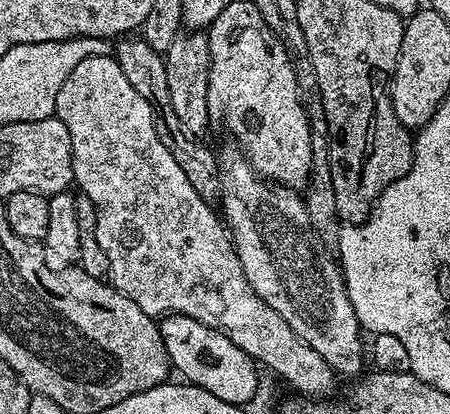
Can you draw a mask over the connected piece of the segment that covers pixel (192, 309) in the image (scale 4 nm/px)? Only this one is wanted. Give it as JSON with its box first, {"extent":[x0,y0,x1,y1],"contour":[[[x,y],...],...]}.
{"extent":[54,54,336,396],"contour":[[[113,54],[84,57],[84,61],[80,61],[80,65],[76,65],[72,69],[72,73],[68,73],[64,85],[60,85],[60,93],[56,93],[54,115],[60,121],[64,121],[64,125],[68,125],[68,137],[72,137],[74,183],[90,198],[91,205],[98,207],[98,212],[93,212],[92,215],[96,225],[96,241],[100,241],[100,249],[104,249],[104,257],[108,257],[108,269],[110,270],[108,279],[109,282],[113,283],[115,289],[127,295],[132,301],[136,301],[136,305],[140,305],[140,309],[144,309],[144,313],[149,315],[155,317],[187,315],[212,329],[224,332],[233,343],[240,345],[240,349],[244,349],[244,353],[250,355],[255,364],[261,365],[263,368],[266,366],[268,370],[275,371],[280,378],[287,379],[298,390],[295,392],[299,396],[329,396],[329,391],[334,387],[336,372],[330,368],[328,361],[324,361],[324,357],[320,357],[320,353],[316,353],[316,349],[312,349],[312,345],[300,341],[300,337],[296,337],[296,333],[292,333],[288,321],[284,321],[284,317],[280,317],[280,313],[276,313],[276,309],[272,309],[264,301],[260,301],[260,297],[256,297],[252,285],[248,285],[248,277],[244,277],[240,257],[236,253],[234,240],[230,238],[230,232],[225,222],[220,218],[219,212],[215,208],[214,212],[210,208],[213,206],[207,200],[202,199],[200,193],[196,193],[196,189],[192,189],[188,177],[184,177],[184,169],[180,169],[180,165],[176,165],[175,159],[172,158],[172,153],[168,153],[168,149],[164,149],[159,135],[156,134],[154,107],[150,104],[149,99],[140,97],[140,93],[136,93],[136,89],[132,89],[128,77],[124,77],[124,69],[120,69],[120,65],[114,60]]]}

